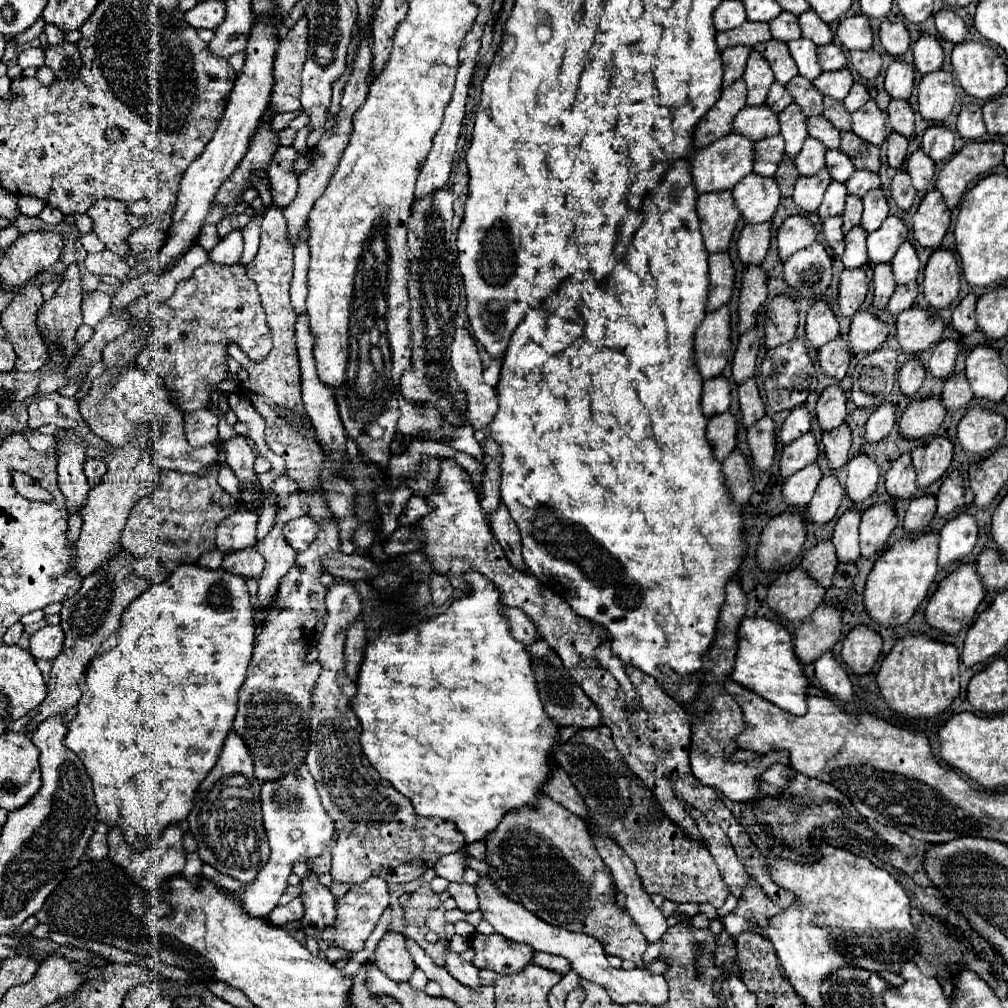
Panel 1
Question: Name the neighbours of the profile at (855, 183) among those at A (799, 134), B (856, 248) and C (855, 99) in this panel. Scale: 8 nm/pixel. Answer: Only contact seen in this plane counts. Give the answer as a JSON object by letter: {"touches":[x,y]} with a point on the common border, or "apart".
{"A":"apart","B":"apart","C":"apart"}

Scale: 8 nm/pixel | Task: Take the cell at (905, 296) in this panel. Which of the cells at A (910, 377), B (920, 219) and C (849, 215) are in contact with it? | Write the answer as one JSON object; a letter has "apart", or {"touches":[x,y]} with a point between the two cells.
{"A":"apart","B":"apart","C":"apart"}

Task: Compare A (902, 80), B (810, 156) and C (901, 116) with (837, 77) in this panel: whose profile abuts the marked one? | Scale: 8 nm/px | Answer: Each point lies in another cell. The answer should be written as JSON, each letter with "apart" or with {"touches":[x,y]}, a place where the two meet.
{"A":"apart","B":"apart","C":"apart"}

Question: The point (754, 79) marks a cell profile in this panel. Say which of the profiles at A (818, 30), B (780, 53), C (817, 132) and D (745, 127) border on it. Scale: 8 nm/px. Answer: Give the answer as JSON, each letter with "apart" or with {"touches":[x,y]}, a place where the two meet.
{"A":"apart","B":{"touches":[767,62]},"C":"apart","D":{"touches":[755,106]}}

